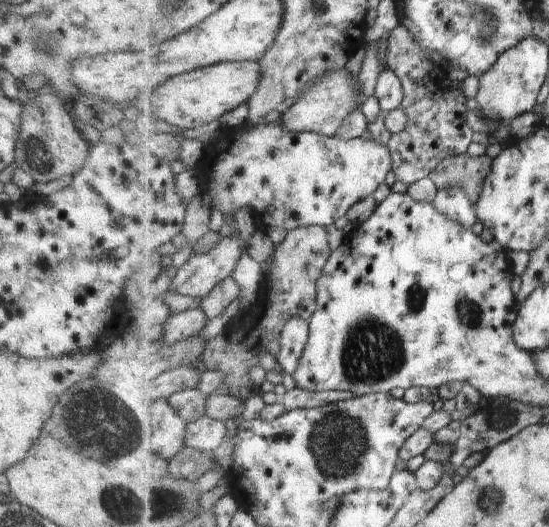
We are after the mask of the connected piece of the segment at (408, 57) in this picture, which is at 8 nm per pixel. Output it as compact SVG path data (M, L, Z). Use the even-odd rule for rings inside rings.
M402 23L393 31L388 42L387 56L385 63L400 78L404 85L405 99L402 103L402 109L410 117L408 126L398 134L392 137L388 143L394 156L394 173L396 179L406 183L408 186L421 181L423 178L433 175L434 171L441 167L442 163L451 156L466 154L473 143L475 130L468 124L467 99L463 89L462 81L453 80L448 75L449 68L433 65L429 59L429 54L433 50L421 47L413 37L413 33Z

